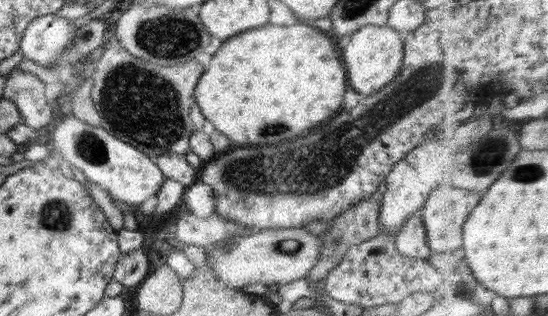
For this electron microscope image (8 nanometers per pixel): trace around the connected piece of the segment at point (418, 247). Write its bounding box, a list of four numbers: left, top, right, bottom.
[395,210,434,259]

